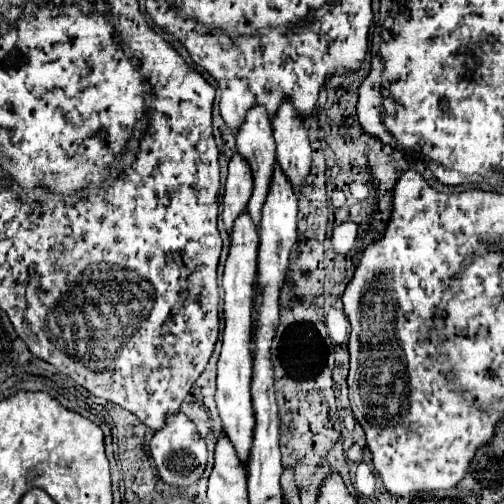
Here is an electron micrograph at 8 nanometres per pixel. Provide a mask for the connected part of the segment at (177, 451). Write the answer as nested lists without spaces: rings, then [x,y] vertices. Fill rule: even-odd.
[[[182,412],[174,414],[174,416],[168,416],[166,426],[154,434],[154,438],[150,442],[150,452],[152,452],[152,458],[154,458],[156,466],[158,466],[158,474],[160,474],[164,484],[170,484],[170,486],[192,486],[204,474],[206,442],[198,434],[198,430],[192,424],[192,420],[186,414],[182,414]]]

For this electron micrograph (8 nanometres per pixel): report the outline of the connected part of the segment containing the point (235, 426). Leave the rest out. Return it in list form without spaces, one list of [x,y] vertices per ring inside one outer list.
[[[240,214],[234,232],[230,254],[224,266],[224,336],[222,352],[218,358],[218,390],[216,404],[222,418],[222,428],[230,436],[240,460],[246,464],[248,448],[252,444],[254,412],[250,400],[250,378],[252,378],[252,292],[256,280],[256,252],[258,252],[258,230],[248,220],[248,214]]]

